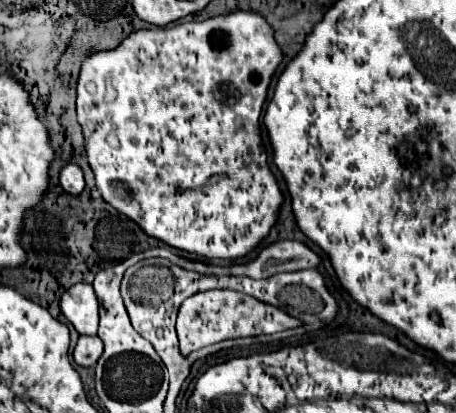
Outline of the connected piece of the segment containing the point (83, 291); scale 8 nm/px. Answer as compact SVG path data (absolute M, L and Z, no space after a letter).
M76 283L60 297L64 317L74 325L80 335L96 335L98 329L98 299L92 285Z

